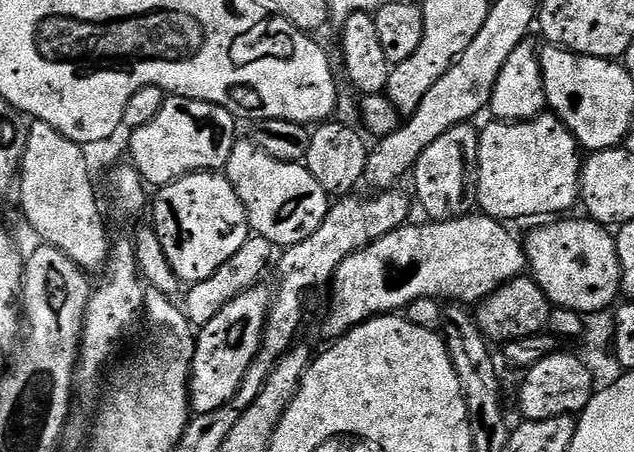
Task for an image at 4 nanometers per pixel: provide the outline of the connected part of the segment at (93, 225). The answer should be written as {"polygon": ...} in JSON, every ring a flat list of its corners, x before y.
{"polygon":[[33,121,31,125,18,167,20,210,43,245,58,248,85,272,99,271,107,261,110,241,88,175,85,147,71,142,62,132,50,128,50,124]]}

